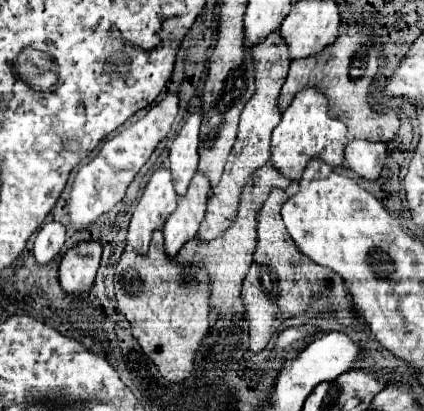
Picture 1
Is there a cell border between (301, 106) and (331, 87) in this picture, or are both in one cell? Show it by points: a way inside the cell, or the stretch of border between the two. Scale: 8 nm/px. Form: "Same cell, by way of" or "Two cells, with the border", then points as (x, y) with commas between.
Two cells, with the border (283, 114), (291, 105), (291, 102), (308, 87), (317, 89), (318, 93), (323, 93), (326, 96), (326, 101), (329, 103), (329, 112)

